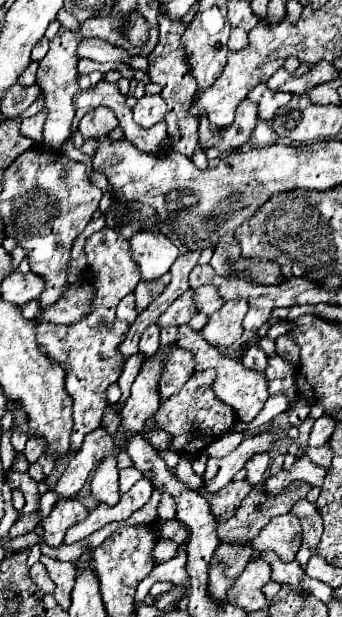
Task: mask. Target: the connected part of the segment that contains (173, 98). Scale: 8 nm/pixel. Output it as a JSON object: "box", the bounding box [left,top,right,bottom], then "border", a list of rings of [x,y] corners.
{"box":[148,17,198,159],"border":[[[158,17],[158,43],[148,55],[148,77],[150,81],[158,83],[162,87],[162,97],[168,103],[168,111],[164,115],[164,121],[168,125],[168,135],[174,139],[172,151],[186,155],[192,159],[196,143],[198,143],[198,121],[190,113],[190,105],[196,93],[196,81],[188,77],[188,65],[184,61],[184,51],[180,49],[180,35],[184,33],[186,25],[182,21],[168,21],[168,17]]]}

